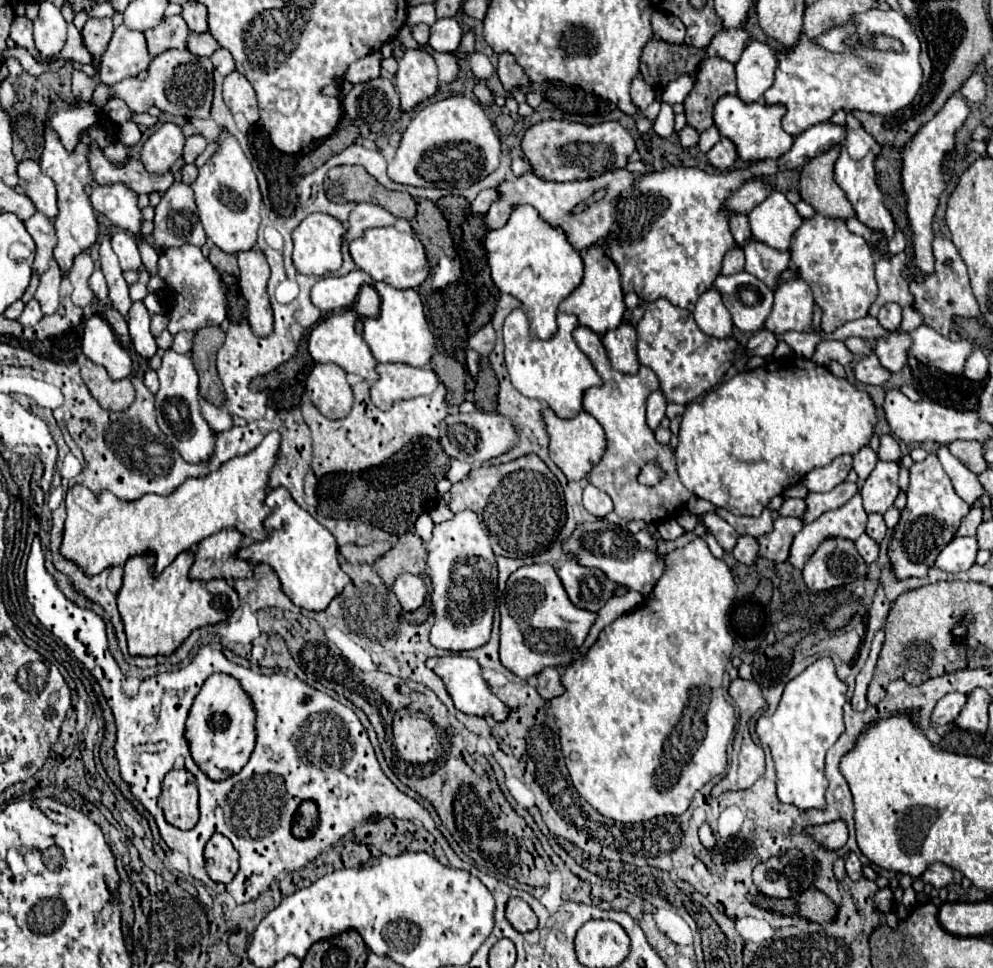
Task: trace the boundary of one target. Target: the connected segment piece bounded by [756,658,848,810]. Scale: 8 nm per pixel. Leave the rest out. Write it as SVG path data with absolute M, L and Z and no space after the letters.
M820 658L784 688L772 718L760 718L756 722L758 738L772 750L778 774L778 798L782 802L794 804L800 810L826 806L824 792L828 780L824 776L824 756L844 732L842 706L846 702L846 690L848 686L836 676L834 662Z

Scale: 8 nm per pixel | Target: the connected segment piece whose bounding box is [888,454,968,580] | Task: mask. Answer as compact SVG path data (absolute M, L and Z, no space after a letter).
M928 454L928 458L920 464L912 464L910 468L910 486L908 486L908 504L900 512L900 522L894 528L892 540L888 544L888 556L892 560L892 568L896 578L918 576L924 578L928 568L934 564L938 548L946 546L960 524L960 520L968 514L968 504L958 498L954 492L952 480L944 472L936 454Z

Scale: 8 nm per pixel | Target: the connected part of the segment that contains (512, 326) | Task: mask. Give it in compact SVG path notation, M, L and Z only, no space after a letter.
M516 308L504 322L504 344L506 344L506 366L510 380L518 392L528 398L544 400L556 416L572 418L582 410L584 390L600 386L600 376L594 370L588 356L578 348L572 330L578 326L578 318L560 312L558 332L550 340L532 340L528 332L526 314Z

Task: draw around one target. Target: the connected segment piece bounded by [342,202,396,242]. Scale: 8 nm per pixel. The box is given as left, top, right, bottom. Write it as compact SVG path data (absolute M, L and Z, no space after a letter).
M358 202L354 206L354 210L348 216L348 224L346 224L346 232L344 232L344 242L352 242L356 238L362 236L364 230L368 228L376 228L376 226L390 226L394 224L396 218L386 212L382 206L376 204L366 204L366 202Z

